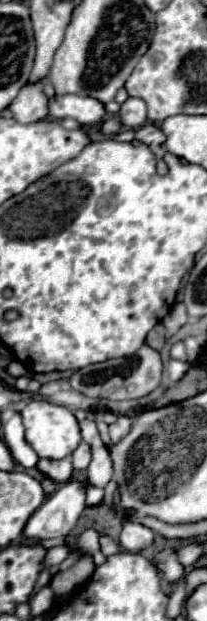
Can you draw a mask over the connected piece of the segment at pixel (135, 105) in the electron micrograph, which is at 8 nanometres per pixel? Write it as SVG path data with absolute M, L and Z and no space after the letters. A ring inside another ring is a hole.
M128 97L122 103L120 119L122 119L122 125L132 127L132 129L138 129L138 125L144 125L146 123L146 105L144 105L144 101L140 101L138 97Z

